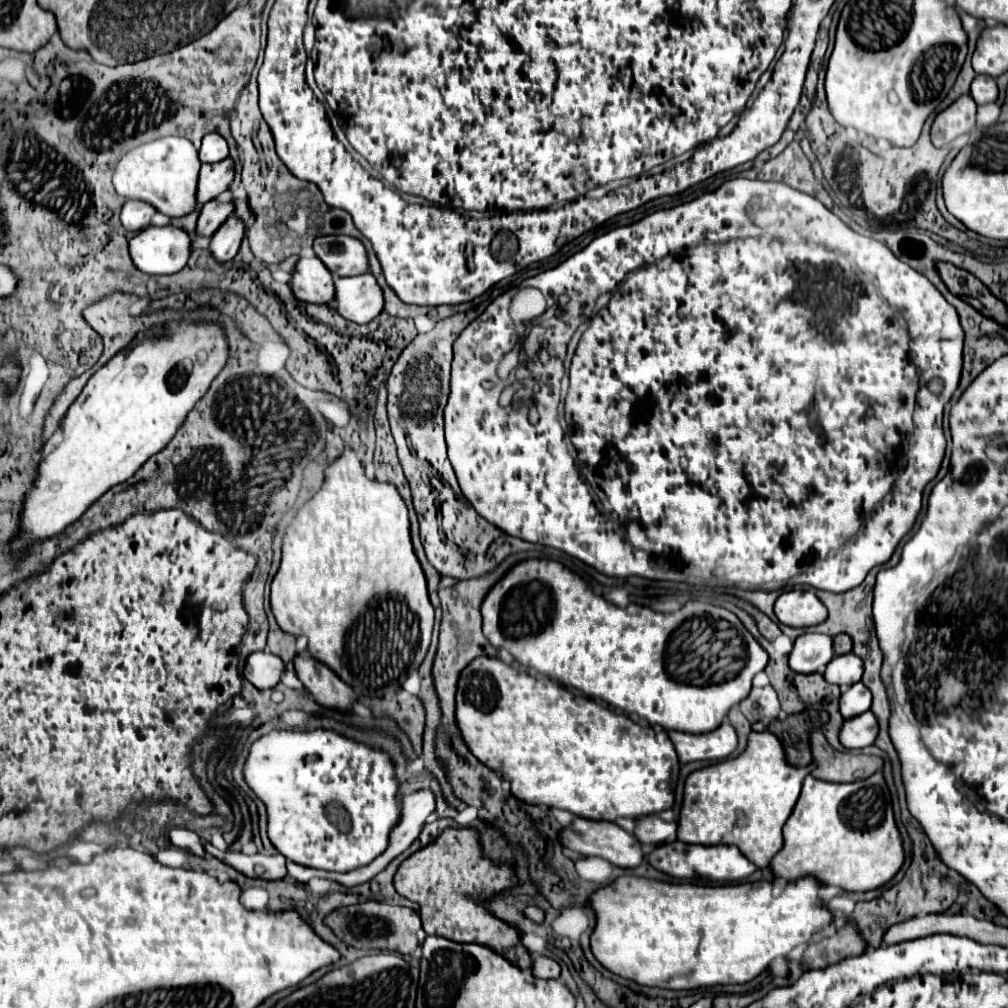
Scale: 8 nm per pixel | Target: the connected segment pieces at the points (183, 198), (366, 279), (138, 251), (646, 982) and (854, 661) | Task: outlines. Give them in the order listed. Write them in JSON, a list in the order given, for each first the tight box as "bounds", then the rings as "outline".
[{"bounds":[112,136,200,218],"outline":[[[166,136],[146,142],[124,154],[114,168],[112,184],[116,194],[130,200],[148,202],[158,212],[176,218],[176,216],[186,216],[196,208],[198,170],[200,170],[200,160],[192,142],[182,136]]]},{"bounds":[336,272,384,324],"outline":[[[366,272],[360,276],[336,278],[336,312],[356,324],[368,324],[382,312],[384,298],[376,278]]]},{"bounds":[128,226,190,276],"outline":[[[148,226],[128,242],[134,266],[150,276],[180,272],[190,254],[190,236],[176,226]]]},{"bounds":[590,876,834,990],"outline":[[[620,876],[616,882],[590,896],[598,916],[592,934],[592,952],[604,968],[642,986],[692,990],[702,986],[750,982],[774,958],[786,958],[796,946],[808,944],[816,932],[834,926],[834,914],[820,898],[824,884],[816,876],[802,876],[796,882],[786,882],[778,896],[772,894],[772,886],[772,880],[734,886],[694,886]]]},{"bounds":[824,652,864,686],"outline":[[[850,652],[850,654],[842,654],[842,656],[832,658],[832,664],[828,664],[824,678],[832,684],[838,684],[838,686],[842,686],[842,684],[850,686],[862,678],[862,670],[864,670],[864,664],[862,664],[860,656]]]}]

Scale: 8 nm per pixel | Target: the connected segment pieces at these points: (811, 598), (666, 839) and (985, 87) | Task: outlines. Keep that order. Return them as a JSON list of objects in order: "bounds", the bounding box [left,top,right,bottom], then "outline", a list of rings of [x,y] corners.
[{"bounds":[774,590,826,628],"outline":[[[788,590],[778,596],[774,604],[778,620],[786,626],[806,628],[826,620],[826,606],[816,598],[812,590]]]},{"bounds":[634,816,678,850],"outline":[[[660,816],[638,818],[638,826],[634,830],[634,836],[646,846],[646,850],[660,846],[660,844],[674,842],[676,834],[678,834],[676,822],[666,822]]]},{"bounds":[972,76,998,106],"outline":[[[976,76],[972,82],[972,98],[976,100],[978,106],[988,104],[988,102],[996,102],[998,98],[998,86],[996,80],[990,76]]]}]

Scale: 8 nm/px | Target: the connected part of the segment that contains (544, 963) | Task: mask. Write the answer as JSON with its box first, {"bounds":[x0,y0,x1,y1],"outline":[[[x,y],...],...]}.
{"bounds":[532,956,560,978],"outline":[[[538,956],[534,958],[534,966],[532,966],[534,976],[538,978],[558,978],[560,976],[560,964],[548,956]]]}

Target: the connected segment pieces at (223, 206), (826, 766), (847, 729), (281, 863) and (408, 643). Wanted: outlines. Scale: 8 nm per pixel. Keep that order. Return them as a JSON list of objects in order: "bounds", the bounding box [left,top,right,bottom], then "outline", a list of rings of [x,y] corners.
[{"bounds":[196,200,234,238],"outline":[[[212,200],[212,202],[204,204],[202,210],[200,210],[198,224],[196,224],[196,238],[212,236],[232,212],[234,212],[232,202],[216,202],[216,200]]]},{"bounds":[810,730,884,782],"outline":[[[814,730],[810,742],[812,742],[812,756],[816,760],[816,768],[812,770],[812,776],[818,780],[854,782],[872,776],[884,764],[880,756],[836,752],[828,744],[822,730]]]},{"bounds":[840,710,878,750],"outline":[[[870,710],[850,720],[844,720],[840,730],[840,742],[850,750],[874,744],[876,736],[878,736],[878,720]]]},{"bounds":[204,842,286,880],"outline":[[[204,842],[204,850],[212,856],[216,856],[218,860],[222,860],[224,864],[236,868],[238,872],[242,872],[244,876],[250,878],[264,878],[264,880],[280,880],[286,876],[286,858],[282,854],[242,854],[242,852],[234,852],[234,850],[226,850],[220,852],[218,848],[214,848],[210,842]]]},{"bounds":[270,448,434,700],"outline":[[[344,448],[342,454],[338,458],[334,458],[326,466],[324,482],[322,482],[320,490],[296,510],[290,526],[286,528],[284,538],[282,538],[280,568],[276,572],[276,576],[274,576],[274,580],[272,580],[270,604],[272,604],[272,612],[276,616],[276,622],[284,632],[290,632],[294,636],[306,636],[308,638],[308,652],[316,660],[320,660],[322,664],[330,666],[342,680],[346,680],[346,684],[350,684],[352,688],[356,688],[364,696],[378,696],[378,698],[392,700],[392,696],[398,692],[398,688],[402,688],[400,680],[404,680],[406,672],[410,668],[418,668],[420,662],[424,660],[426,650],[430,646],[432,626],[434,626],[434,608],[432,608],[432,604],[428,600],[424,570],[422,570],[422,566],[418,562],[418,556],[414,552],[414,546],[412,546],[408,506],[404,504],[404,500],[402,500],[402,496],[400,496],[400,492],[396,490],[394,484],[370,480],[364,474],[364,466],[362,466],[360,458],[350,448]]]}]

